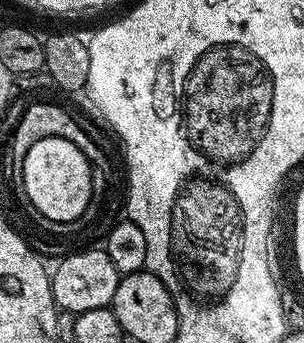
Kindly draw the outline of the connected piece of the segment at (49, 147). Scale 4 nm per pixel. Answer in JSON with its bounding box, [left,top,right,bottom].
[24,138,92,220]

